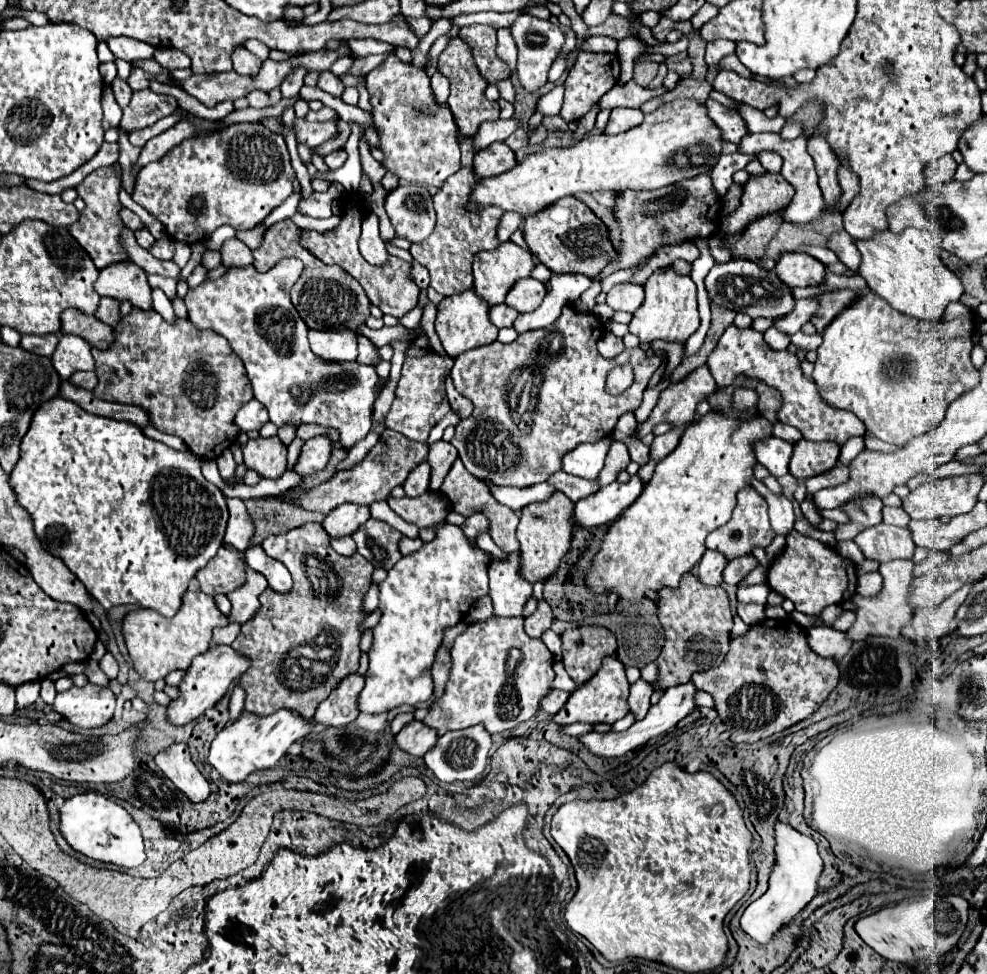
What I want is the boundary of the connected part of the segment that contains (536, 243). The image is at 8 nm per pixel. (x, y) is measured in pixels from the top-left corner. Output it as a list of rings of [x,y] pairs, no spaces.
[[[559,198],[551,206],[543,208],[539,214],[527,216],[523,224],[523,236],[539,262],[543,262],[555,274],[585,274],[595,276],[607,262],[615,256],[615,248],[607,238],[603,222],[577,198]]]

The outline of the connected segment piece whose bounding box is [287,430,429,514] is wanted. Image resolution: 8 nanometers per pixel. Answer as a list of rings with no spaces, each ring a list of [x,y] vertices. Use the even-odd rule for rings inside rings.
[[[385,430],[379,438],[379,442],[375,444],[375,448],[367,454],[367,458],[363,462],[359,462],[355,468],[345,470],[335,474],[331,480],[309,488],[301,494],[291,494],[287,496],[287,502],[307,510],[307,512],[319,512],[319,514],[329,514],[333,508],[337,508],[339,504],[371,504],[375,500],[385,500],[387,494],[405,482],[405,478],[409,476],[409,472],[419,466],[419,462],[425,460],[427,456],[427,446],[421,442],[411,442],[409,438],[403,438],[403,434],[393,432],[393,430]]]

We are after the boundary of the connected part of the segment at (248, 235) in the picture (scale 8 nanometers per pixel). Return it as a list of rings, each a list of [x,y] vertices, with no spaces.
[[[261,224],[259,228],[253,228],[253,230],[249,230],[249,232],[237,232],[235,236],[237,236],[247,248],[257,250],[259,244],[261,244],[261,240],[263,240],[263,234],[265,234],[265,226]]]

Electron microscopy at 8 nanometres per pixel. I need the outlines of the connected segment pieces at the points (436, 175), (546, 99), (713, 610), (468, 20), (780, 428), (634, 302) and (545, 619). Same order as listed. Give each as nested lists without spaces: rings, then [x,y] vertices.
[[[389,54],[381,66],[377,66],[375,70],[371,70],[365,76],[365,84],[367,84],[369,96],[371,96],[373,120],[379,130],[379,138],[381,138],[381,152],[385,154],[383,166],[387,170],[391,170],[393,174],[397,174],[401,180],[441,188],[443,182],[451,174],[455,174],[455,170],[461,168],[461,164],[459,164],[461,150],[459,150],[459,142],[457,142],[459,134],[457,134],[457,126],[453,122],[449,108],[439,106],[435,102],[433,92],[431,92],[431,80],[425,74],[425,70],[419,70],[413,64],[405,64],[395,54]]]
[[[561,78],[561,82],[559,82],[551,92],[547,92],[547,94],[539,100],[537,110],[543,112],[545,116],[559,114],[559,110],[561,110],[561,102],[563,102],[563,92],[565,92],[565,80]]]
[[[687,572],[681,578],[681,584],[677,588],[663,588],[659,590],[659,600],[657,600],[657,608],[659,608],[659,620],[663,624],[665,630],[665,646],[657,658],[657,680],[651,682],[653,690],[667,690],[671,686],[677,684],[685,684],[691,680],[691,676],[695,672],[705,672],[709,668],[715,668],[723,662],[725,654],[729,652],[729,642],[731,642],[731,626],[733,626],[733,614],[729,610],[729,600],[727,594],[717,586],[703,586],[695,574]]]
[[[525,10],[517,12],[507,12],[507,14],[497,14],[497,12],[477,12],[477,14],[461,14],[453,20],[457,26],[469,26],[469,24],[489,24],[493,28],[511,28],[513,22],[525,14]]]
[[[779,421],[773,424],[772,436],[786,440],[793,445],[803,438],[802,434],[795,427]]]
[[[615,284],[607,294],[607,304],[613,310],[623,310],[633,314],[643,304],[643,288],[633,284]]]
[[[539,600],[537,602],[537,610],[531,616],[525,618],[525,632],[531,638],[539,638],[545,630],[549,630],[551,622],[553,622],[551,606],[545,600]]]

